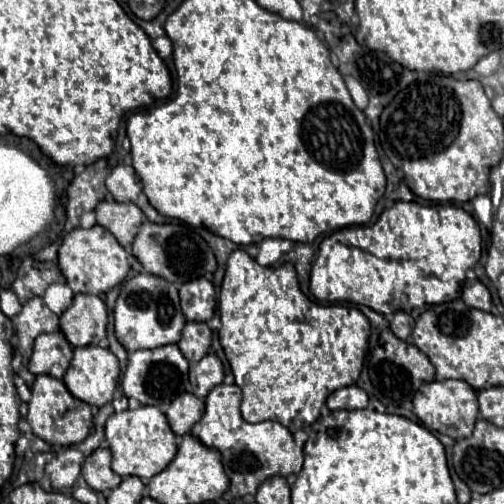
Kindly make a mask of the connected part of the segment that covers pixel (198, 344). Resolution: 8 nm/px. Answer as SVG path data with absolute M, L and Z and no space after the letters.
M185 323L181 341L177 345L183 357L193 365L207 353L211 345L211 329L205 323Z

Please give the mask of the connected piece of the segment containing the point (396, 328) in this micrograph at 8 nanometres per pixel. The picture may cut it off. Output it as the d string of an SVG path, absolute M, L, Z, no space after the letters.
M397 311L393 321L391 321L391 331L399 337L399 339L409 339L411 337L411 331L413 331L413 317L405 311Z

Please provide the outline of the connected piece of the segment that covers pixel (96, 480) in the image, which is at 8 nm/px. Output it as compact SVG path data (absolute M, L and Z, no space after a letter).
M99 447L85 459L81 475L93 491L101 493L115 489L123 481L117 473L111 471L111 451L107 447Z

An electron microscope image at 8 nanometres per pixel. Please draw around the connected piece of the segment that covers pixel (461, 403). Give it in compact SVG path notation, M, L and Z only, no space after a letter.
M447 379L447 381L431 381L425 383L413 399L413 413L417 419L429 429L437 431L443 435L449 435L451 439L461 439L469 437L473 433L477 415L479 415L479 403L477 403L477 393L471 385L465 381L457 379Z

